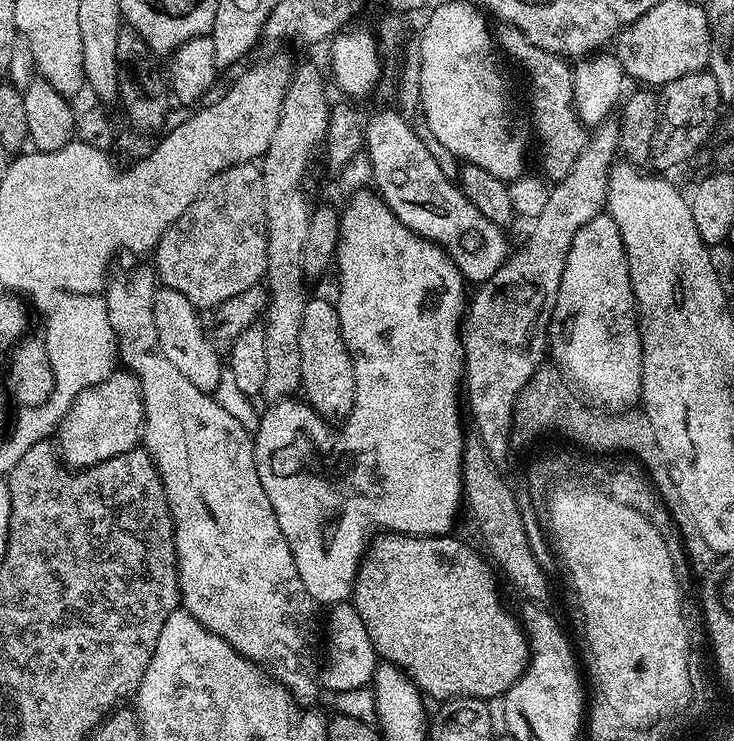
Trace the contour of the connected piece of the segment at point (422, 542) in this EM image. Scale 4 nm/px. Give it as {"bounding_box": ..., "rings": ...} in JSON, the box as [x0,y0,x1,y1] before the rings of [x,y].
{"bounding_box":[350,531,528,702],"rings":[[[381,531],[367,545],[356,581],[352,583],[350,601],[366,626],[377,657],[401,668],[421,693],[432,695],[436,702],[458,696],[474,696],[487,702],[492,697],[503,697],[527,670],[528,635],[521,621],[513,613],[512,617],[500,601],[489,561],[468,545],[456,544],[454,537]]]}

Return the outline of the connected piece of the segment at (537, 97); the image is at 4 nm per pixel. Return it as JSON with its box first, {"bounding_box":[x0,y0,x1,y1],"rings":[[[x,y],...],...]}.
{"bounding_box":[494,23,589,182],"rings":[[[501,23],[494,32],[494,40],[499,51],[513,56],[524,67],[528,75],[528,104],[532,107],[531,131],[534,144],[540,147],[540,168],[549,181],[555,182],[566,175],[574,166],[578,154],[588,144],[589,129],[578,118],[572,101],[572,68],[569,61],[562,56],[555,56],[530,42],[514,26]]]}

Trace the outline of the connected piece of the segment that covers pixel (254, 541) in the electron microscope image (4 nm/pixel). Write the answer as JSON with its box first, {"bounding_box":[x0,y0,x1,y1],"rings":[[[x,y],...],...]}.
{"bounding_box":[106,267,322,705],"rings":[[[151,267],[136,268],[121,280],[107,281],[106,299],[119,363],[135,374],[144,403],[142,447],[156,464],[172,515],[180,604],[183,611],[198,618],[198,622],[202,622],[206,630],[218,634],[218,638],[230,642],[238,654],[281,684],[301,705],[311,705],[308,703],[316,696],[322,671],[321,665],[316,665],[318,605],[306,594],[302,578],[298,578],[294,554],[290,554],[274,506],[270,506],[270,498],[266,498],[266,490],[262,490],[262,482],[258,482],[249,429],[227,413],[212,394],[198,390],[170,358],[160,353],[158,330],[154,330],[157,287],[158,277]]]}

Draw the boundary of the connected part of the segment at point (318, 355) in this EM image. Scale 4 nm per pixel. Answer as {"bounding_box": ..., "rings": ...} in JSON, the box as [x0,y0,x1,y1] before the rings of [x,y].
{"bounding_box":[298,298,356,423],"rings":[[[310,298],[304,304],[298,346],[302,373],[300,390],[304,392],[305,403],[329,423],[346,420],[356,393],[353,360],[342,338],[336,307],[329,299]]]}

